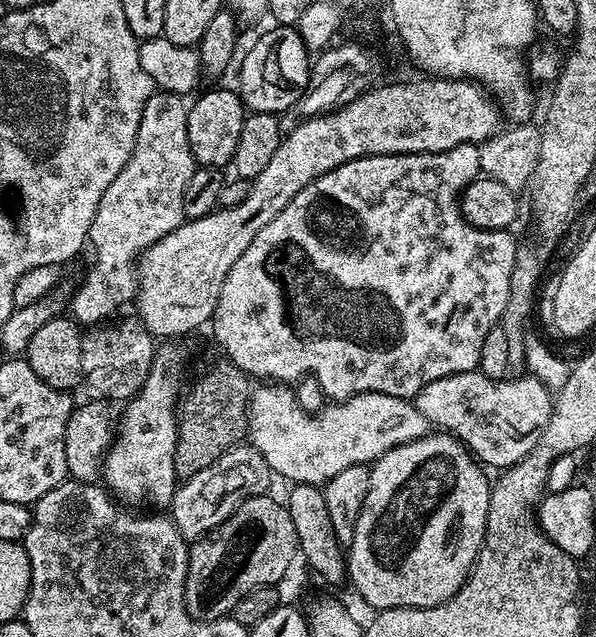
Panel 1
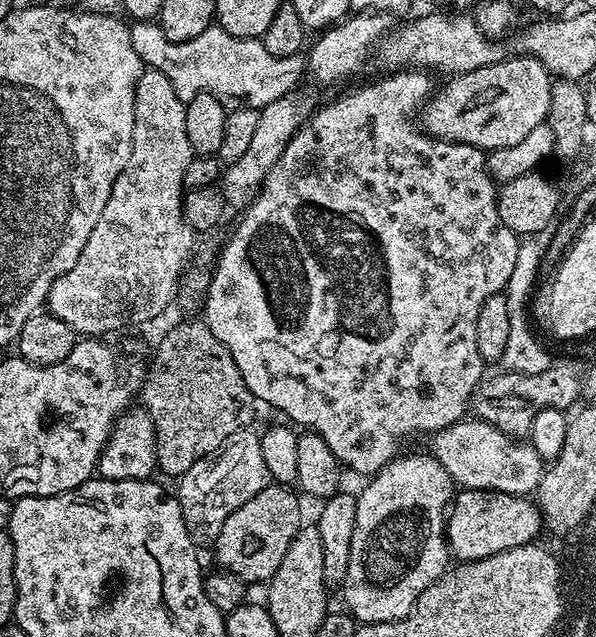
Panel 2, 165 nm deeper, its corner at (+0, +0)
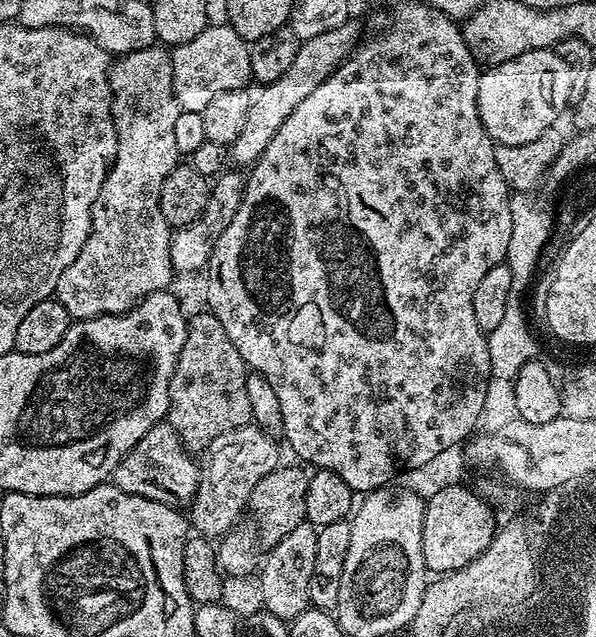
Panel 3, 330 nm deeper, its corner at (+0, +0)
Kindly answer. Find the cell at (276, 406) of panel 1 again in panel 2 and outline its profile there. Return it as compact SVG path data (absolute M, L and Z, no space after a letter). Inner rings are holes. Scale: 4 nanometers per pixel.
M465 418L435 433L431 440L430 455L450 474L453 485L461 489L481 488L484 492L528 496L541 487L542 461L532 445L517 442L485 420Z

